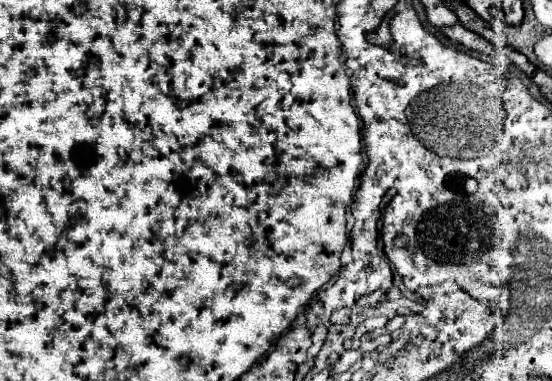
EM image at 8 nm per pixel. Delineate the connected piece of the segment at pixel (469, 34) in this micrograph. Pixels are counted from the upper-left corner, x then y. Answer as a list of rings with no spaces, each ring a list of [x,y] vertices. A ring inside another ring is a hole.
[[[456,22],[454,26],[444,26],[440,30],[442,34],[446,34],[448,38],[452,38],[454,42],[470,48],[470,50],[476,50],[476,52],[482,52],[482,54],[492,54],[494,52],[494,44],[482,36],[478,36],[476,32],[464,28],[460,22]]]

